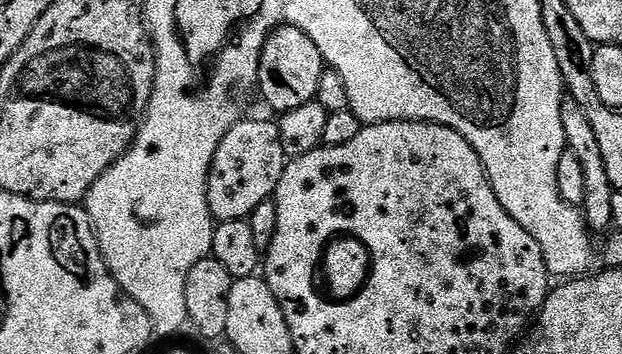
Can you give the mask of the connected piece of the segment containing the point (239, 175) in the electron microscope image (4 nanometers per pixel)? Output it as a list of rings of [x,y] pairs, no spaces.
[[[275,120],[237,121],[230,131],[226,131],[226,139],[218,143],[214,163],[208,172],[208,206],[213,218],[217,222],[247,219],[258,203],[269,200],[275,194],[285,164],[280,126]]]

